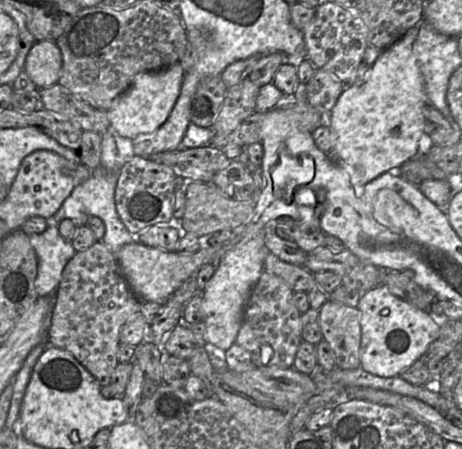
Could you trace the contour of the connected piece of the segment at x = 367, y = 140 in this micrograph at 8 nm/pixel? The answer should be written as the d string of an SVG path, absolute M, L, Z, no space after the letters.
M419 25L410 28L397 42L384 49L362 80L346 85L329 114L333 148L354 186L364 186L391 168L400 167L418 153L419 140L424 133L424 107L427 103L423 76L413 53L419 28Z

